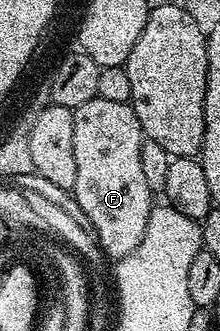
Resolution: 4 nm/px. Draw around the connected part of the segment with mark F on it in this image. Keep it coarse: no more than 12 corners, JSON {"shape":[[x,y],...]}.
{"shape":[[129,102],[73,111],[75,184],[113,260],[155,205]]}

